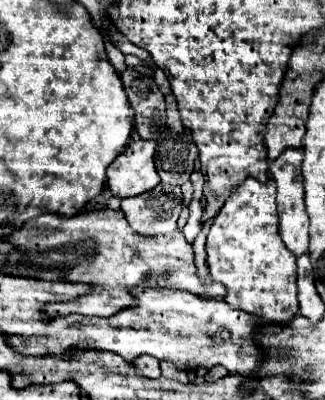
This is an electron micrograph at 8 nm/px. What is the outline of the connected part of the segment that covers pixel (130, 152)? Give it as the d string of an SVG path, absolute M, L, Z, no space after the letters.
M134 140L108 166L108 188L114 196L138 196L160 182L154 166L154 146L152 140Z

